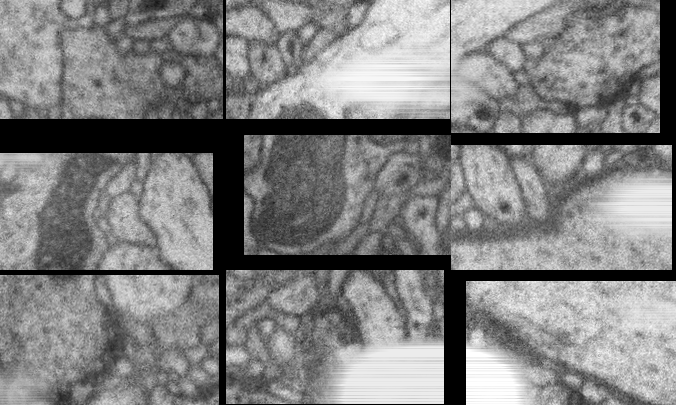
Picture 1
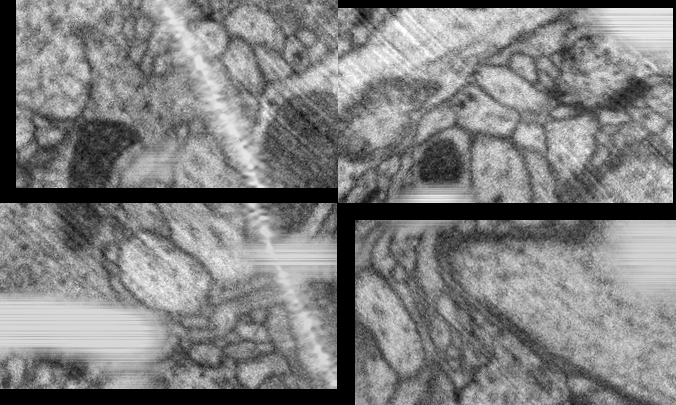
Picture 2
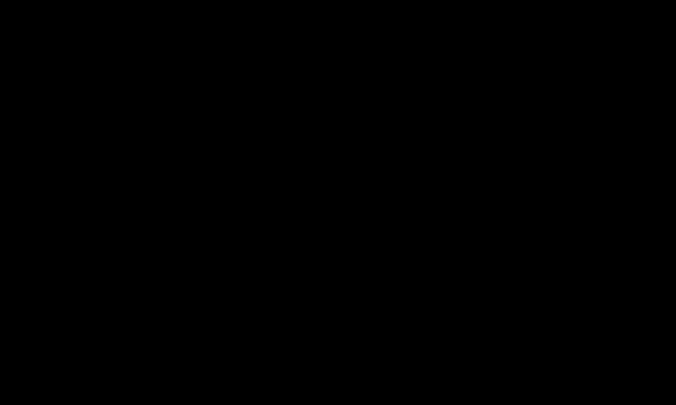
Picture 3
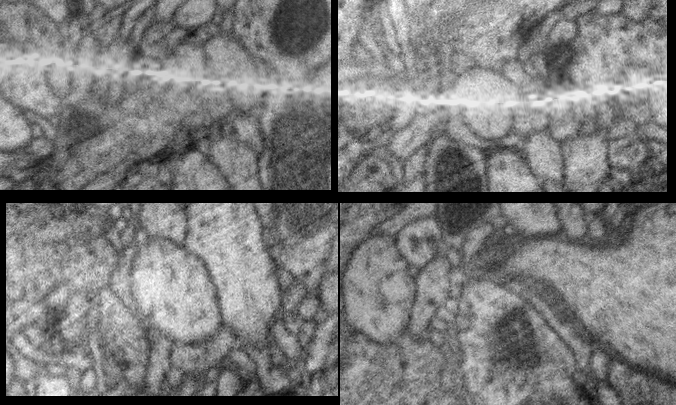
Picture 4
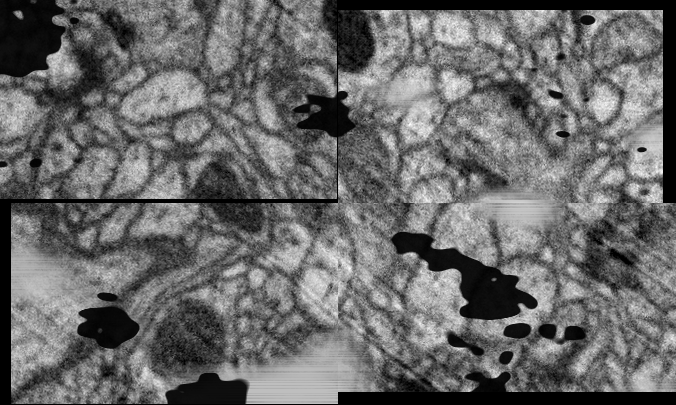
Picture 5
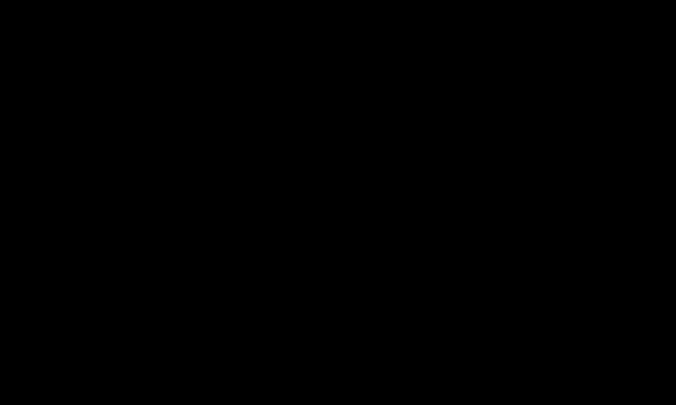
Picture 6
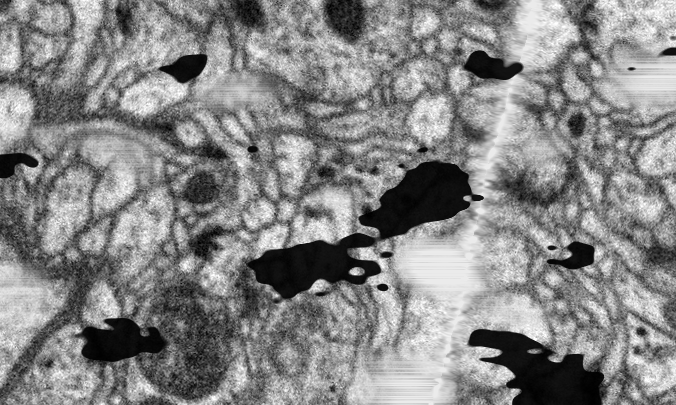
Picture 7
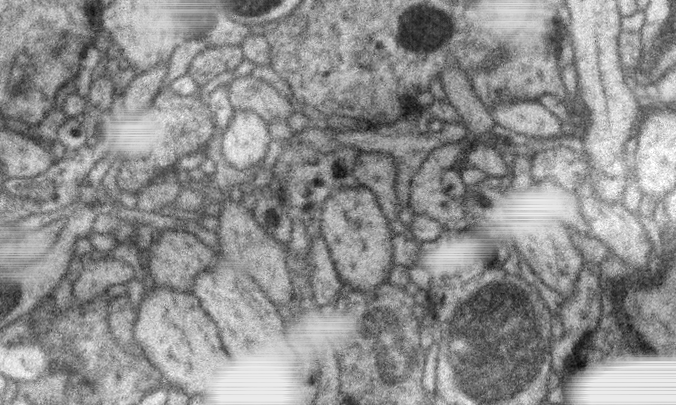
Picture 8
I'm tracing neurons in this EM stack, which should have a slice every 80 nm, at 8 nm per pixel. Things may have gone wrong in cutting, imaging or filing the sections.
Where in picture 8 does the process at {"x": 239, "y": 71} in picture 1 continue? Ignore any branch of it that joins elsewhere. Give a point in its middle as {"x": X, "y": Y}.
{"x": 246, "y": 138}

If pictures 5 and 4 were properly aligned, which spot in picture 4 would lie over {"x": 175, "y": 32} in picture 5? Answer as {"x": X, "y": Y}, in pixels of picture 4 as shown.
{"x": 475, "y": 40}

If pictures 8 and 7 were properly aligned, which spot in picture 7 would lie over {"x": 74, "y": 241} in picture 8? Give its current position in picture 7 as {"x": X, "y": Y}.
{"x": 600, "y": 259}

